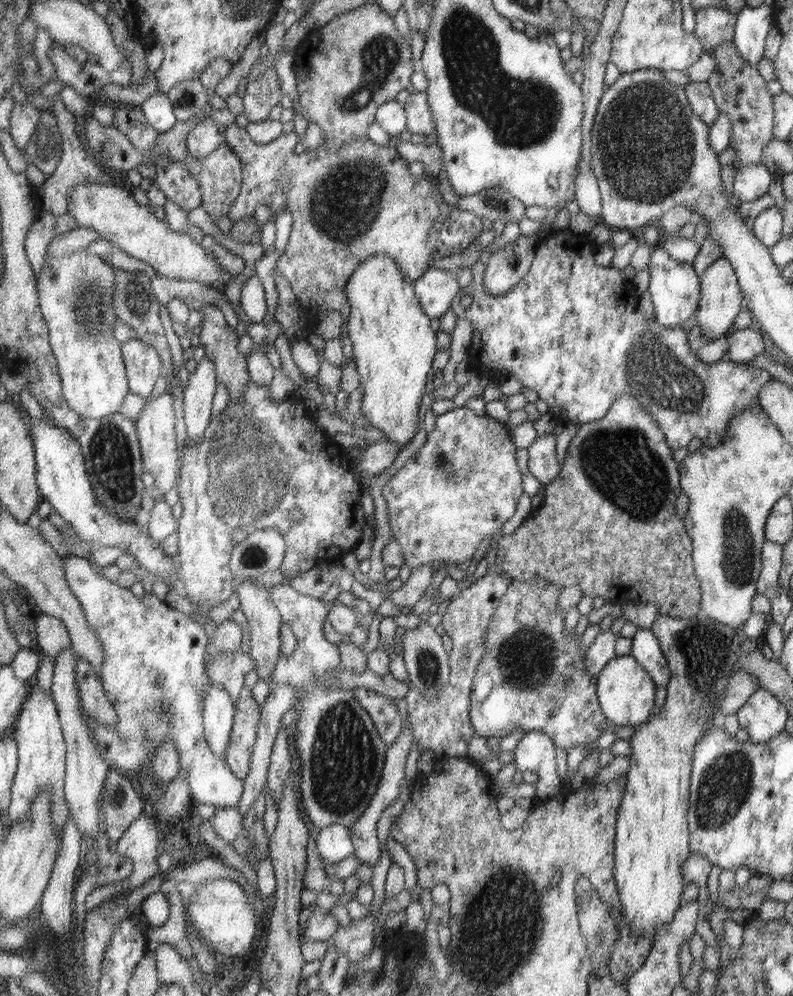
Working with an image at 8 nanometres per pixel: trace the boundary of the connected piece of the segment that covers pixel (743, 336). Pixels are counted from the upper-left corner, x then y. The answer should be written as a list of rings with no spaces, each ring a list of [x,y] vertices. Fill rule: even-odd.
[[[752,327],[735,329],[735,332],[727,337],[727,357],[736,363],[749,364],[758,355],[765,353],[763,335]]]

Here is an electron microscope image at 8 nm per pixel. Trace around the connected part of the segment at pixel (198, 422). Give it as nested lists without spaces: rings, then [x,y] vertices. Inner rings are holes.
[[[205,356],[204,359],[198,363],[194,372],[190,373],[190,380],[184,387],[184,423],[186,423],[186,434],[189,442],[198,444],[198,440],[202,438],[202,434],[206,432],[206,428],[210,425],[211,409],[213,406],[213,397],[217,390],[217,379],[214,371],[214,364]]]

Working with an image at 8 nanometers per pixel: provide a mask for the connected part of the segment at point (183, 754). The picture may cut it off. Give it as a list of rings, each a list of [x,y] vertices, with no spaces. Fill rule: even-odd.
[[[70,552],[64,555],[65,574],[69,586],[85,609],[85,620],[94,634],[102,642],[102,650],[106,660],[100,669],[100,680],[106,696],[118,714],[116,725],[106,725],[87,717],[91,726],[92,738],[96,742],[98,754],[109,764],[110,769],[125,772],[138,771],[138,766],[152,759],[152,754],[162,742],[174,742],[180,758],[182,778],[190,786],[193,805],[199,803],[214,804],[216,807],[236,807],[242,800],[244,781],[230,770],[226,760],[210,749],[206,741],[205,725],[202,724],[203,702],[202,692],[212,685],[204,666],[204,650],[210,641],[204,626],[196,623],[187,614],[171,608],[153,593],[146,593],[141,598],[130,589],[120,587],[118,583],[108,580],[99,573],[86,558],[78,557]]]

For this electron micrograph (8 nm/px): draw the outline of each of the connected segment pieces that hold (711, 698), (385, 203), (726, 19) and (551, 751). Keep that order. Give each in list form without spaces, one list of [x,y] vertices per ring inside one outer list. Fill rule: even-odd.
[[[672,616],[657,617],[649,628],[660,641],[661,650],[669,661],[670,681],[666,684],[666,702],[658,714],[654,714],[646,725],[635,728],[630,739],[630,766],[626,770],[625,794],[622,796],[615,823],[614,881],[617,887],[622,912],[630,928],[642,938],[650,938],[660,934],[666,924],[672,922],[674,914],[680,908],[684,884],[684,864],[690,857],[691,832],[689,829],[689,788],[692,786],[694,747],[698,739],[712,722],[716,699],[724,693],[724,687],[734,674],[734,665],[738,663],[738,649],[741,646],[743,633],[738,634],[735,628],[720,624],[712,618],[706,618],[706,624],[700,624],[698,636],[698,620],[674,618]]]
[[[205,116],[190,129],[186,147],[188,154],[198,160],[212,154],[221,144],[226,144],[238,155],[242,163],[243,179],[241,191],[228,209],[227,216],[231,222],[253,216],[258,204],[268,206],[275,215],[284,209],[292,212],[293,223],[289,241],[284,253],[278,257],[276,267],[292,286],[292,292],[300,304],[300,312],[308,322],[314,321],[322,310],[340,312],[344,320],[347,320],[350,308],[345,296],[345,285],[350,276],[353,276],[354,270],[370,256],[388,254],[392,260],[398,262],[402,276],[414,282],[432,267],[432,260],[462,253],[483,232],[482,217],[447,204],[438,188],[432,190],[437,173],[427,171],[420,178],[412,176],[407,161],[388,145],[374,143],[366,138],[351,141],[338,152],[328,152],[322,144],[316,151],[306,150],[298,154],[298,142],[298,132],[291,131],[266,145],[257,144],[249,136],[249,132],[238,127],[236,122],[230,123],[229,126],[220,126],[210,116]],[[282,169],[290,171],[288,192],[284,192],[284,188],[276,182]]]
[[[712,6],[698,8],[694,14],[696,25],[693,33],[700,41],[703,52],[712,54],[714,47],[722,41],[734,40],[734,22],[737,22],[734,13]]]
[[[530,731],[520,736],[512,762],[520,772],[536,772],[535,796],[545,800],[565,789],[556,771],[557,748],[544,732]]]

